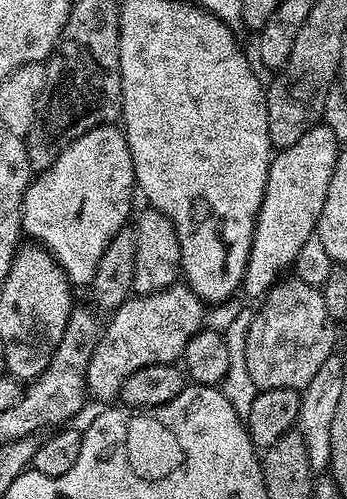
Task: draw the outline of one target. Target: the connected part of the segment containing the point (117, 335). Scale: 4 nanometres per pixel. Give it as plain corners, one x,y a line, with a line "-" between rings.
185,284
131,296
119,310
109,315
110,323
101,327
96,352
92,352
92,360
88,360
86,389
89,397
106,402
102,404
113,403
121,395
124,380
128,380
132,372
140,372
140,368
148,368
152,364
177,363
188,340
203,329
205,309
202,299

